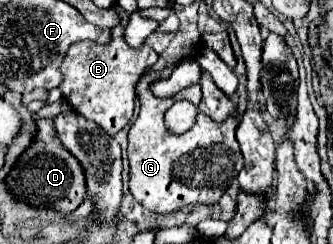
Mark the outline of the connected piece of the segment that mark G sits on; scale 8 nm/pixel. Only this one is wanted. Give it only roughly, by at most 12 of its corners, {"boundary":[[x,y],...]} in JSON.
{"boundary":[[146,72],[128,132],[132,196],[170,214],[214,204],[242,168],[240,116],[202,114],[184,134],[164,126],[174,100],[158,98]]}

